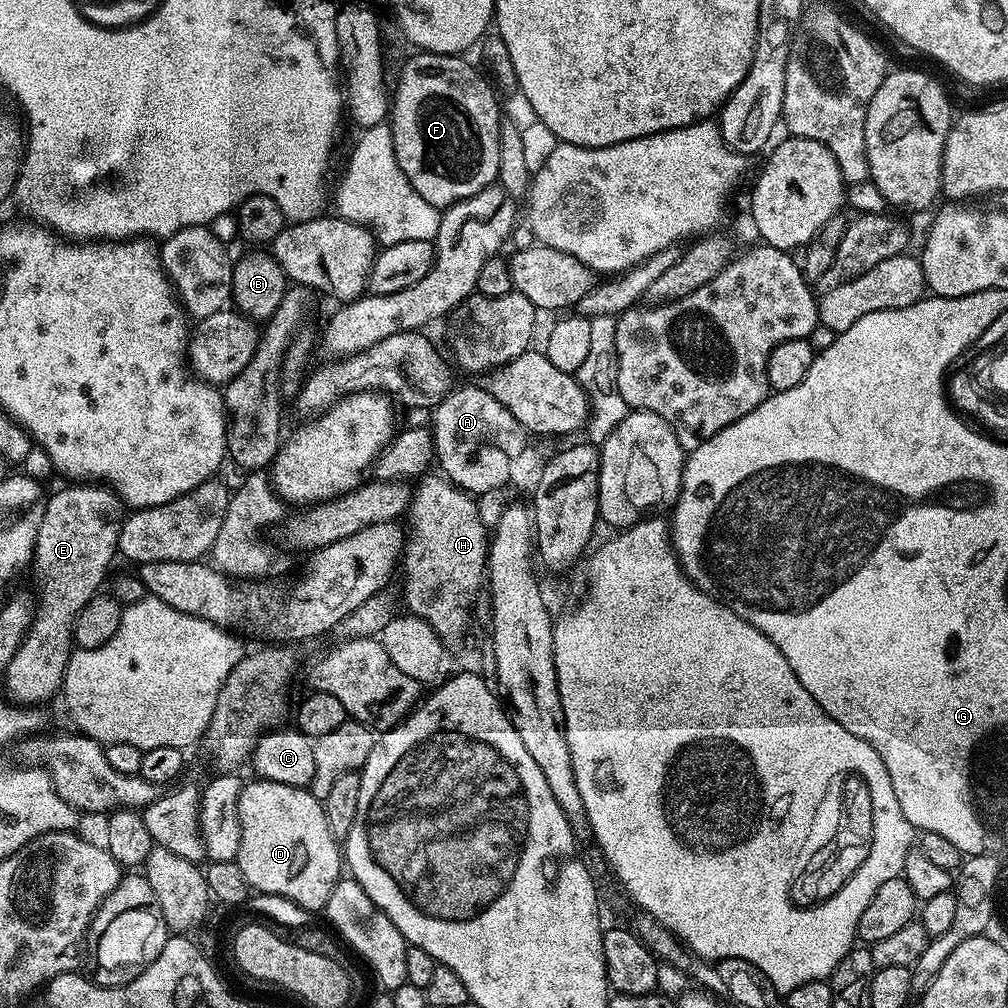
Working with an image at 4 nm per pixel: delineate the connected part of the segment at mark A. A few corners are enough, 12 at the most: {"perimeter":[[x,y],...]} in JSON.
{"perimeter":[[482,386],[433,409],[435,459],[479,496],[504,485],[528,439]]}

